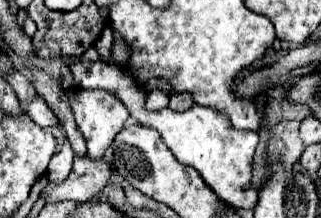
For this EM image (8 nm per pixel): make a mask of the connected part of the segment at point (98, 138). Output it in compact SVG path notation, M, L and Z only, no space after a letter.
M71 88L67 96L69 96L69 104L73 110L75 122L87 142L87 156L91 156L91 158L103 156L107 146L115 140L117 132L121 132L125 120L129 118L127 108L121 104L121 100L113 92L99 90L99 88L95 88L95 90L93 88L89 88L89 90L87 88Z

